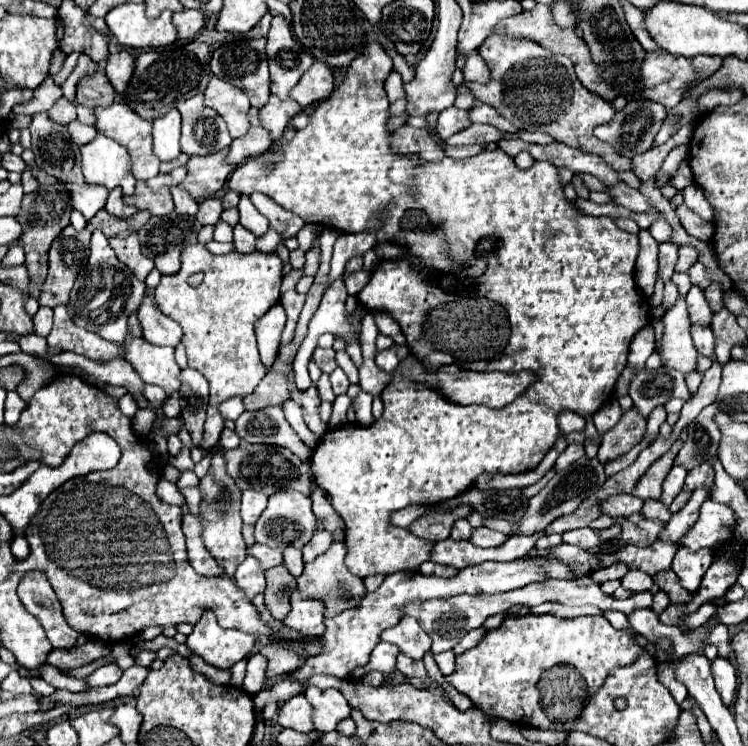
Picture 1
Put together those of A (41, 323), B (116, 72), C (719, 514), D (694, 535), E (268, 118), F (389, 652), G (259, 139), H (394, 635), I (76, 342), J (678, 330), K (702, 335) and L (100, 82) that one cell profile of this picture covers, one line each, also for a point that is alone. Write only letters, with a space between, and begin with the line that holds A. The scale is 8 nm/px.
A
B
C D
E
F
G
H
I
J
K
L

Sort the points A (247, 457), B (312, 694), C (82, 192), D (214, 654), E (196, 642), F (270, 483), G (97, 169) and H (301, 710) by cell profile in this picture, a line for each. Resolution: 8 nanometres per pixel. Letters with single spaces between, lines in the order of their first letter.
A F
B
C
D E
G
H

